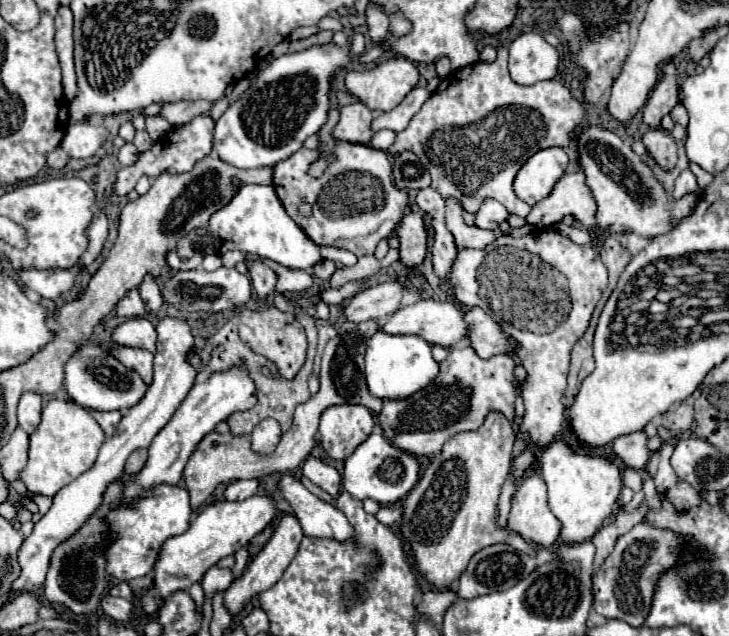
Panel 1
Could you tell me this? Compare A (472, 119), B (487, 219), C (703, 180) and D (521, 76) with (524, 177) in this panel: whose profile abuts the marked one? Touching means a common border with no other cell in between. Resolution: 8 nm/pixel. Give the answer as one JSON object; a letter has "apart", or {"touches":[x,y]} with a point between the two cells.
{"A":{"touches":[522,165]},"B":"apart","C":"apart","D":"apart"}

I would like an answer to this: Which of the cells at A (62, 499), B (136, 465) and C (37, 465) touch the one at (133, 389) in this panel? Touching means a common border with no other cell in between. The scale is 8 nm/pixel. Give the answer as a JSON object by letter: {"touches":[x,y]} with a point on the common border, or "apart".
{"A":{"touches":[138,401]},"B":"apart","C":{"touches":[77,404]}}

